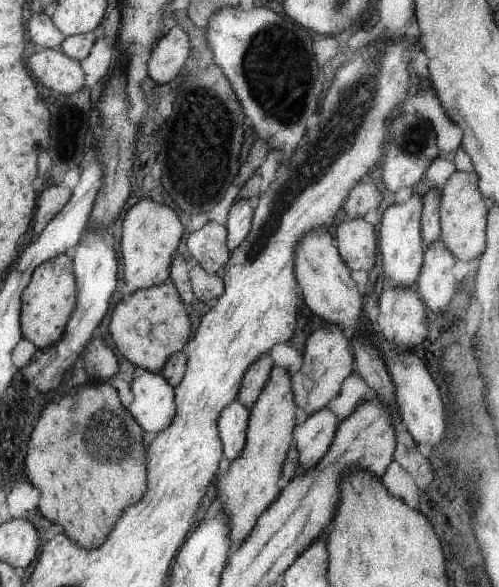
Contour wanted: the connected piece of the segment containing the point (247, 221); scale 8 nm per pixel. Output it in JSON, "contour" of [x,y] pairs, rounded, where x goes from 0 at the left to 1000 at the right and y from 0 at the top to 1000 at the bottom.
{"contour":[[[485,337],[463,351],[453,385],[457,390],[457,424],[475,424],[503,394],[507,376],[505,349],[499,339]]]}

